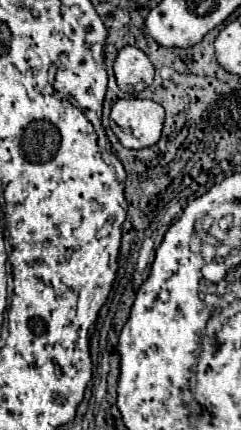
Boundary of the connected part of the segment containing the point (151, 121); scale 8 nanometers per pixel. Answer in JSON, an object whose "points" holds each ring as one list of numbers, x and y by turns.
{"points":[[125,98,111,110,111,120,117,124,115,136,125,148,141,150,157,144,163,128,165,110,153,100]]}

